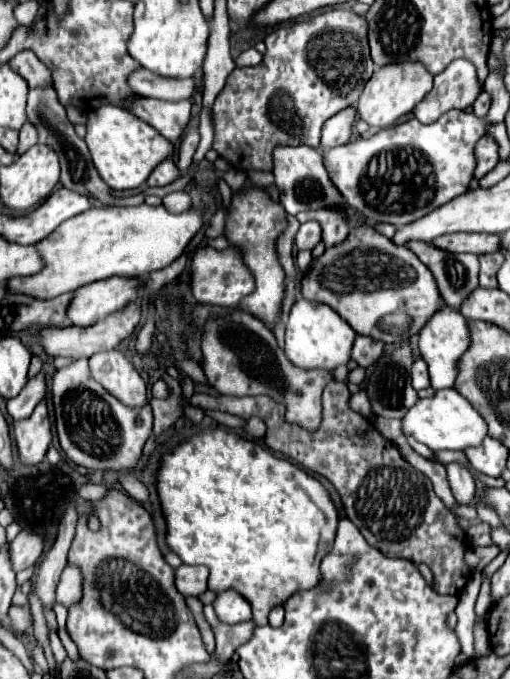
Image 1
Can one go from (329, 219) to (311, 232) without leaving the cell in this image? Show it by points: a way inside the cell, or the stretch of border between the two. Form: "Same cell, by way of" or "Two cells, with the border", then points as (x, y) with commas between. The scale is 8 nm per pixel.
Two cells, with the border (300, 224), (312, 220), (318, 221), (318, 224), (321, 224), (322, 227), (322, 240)

